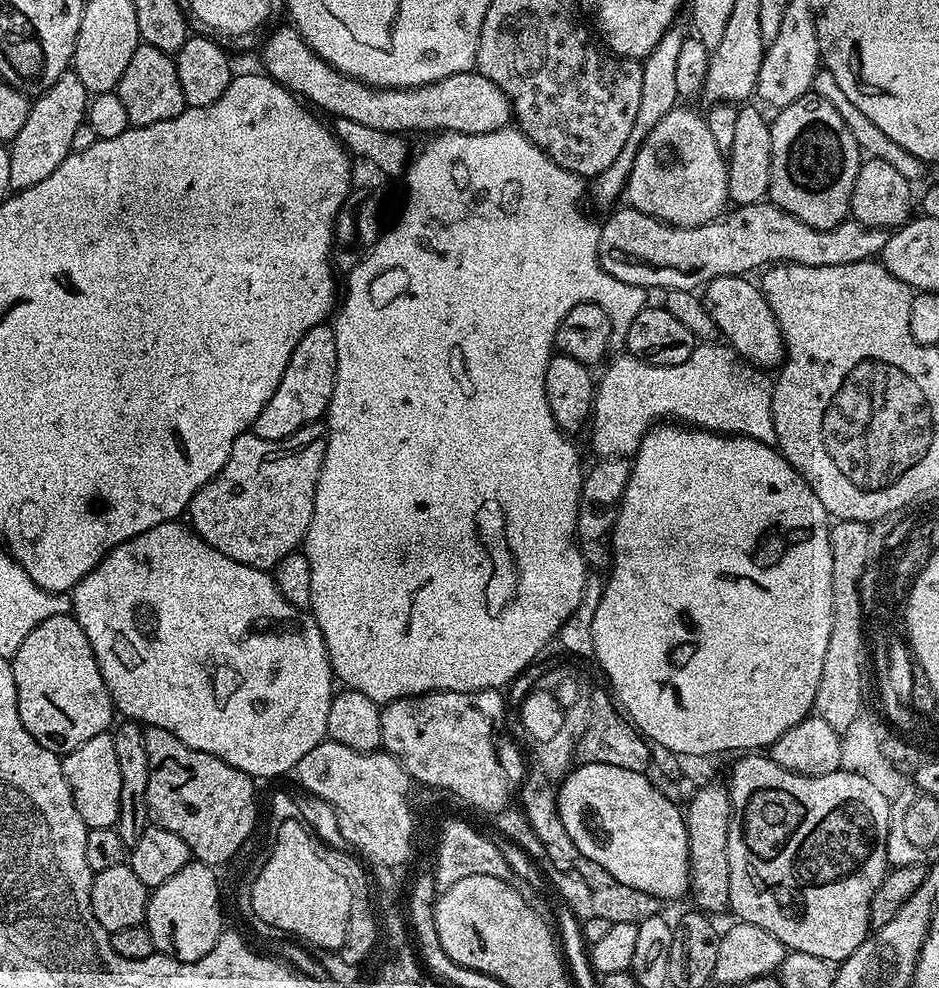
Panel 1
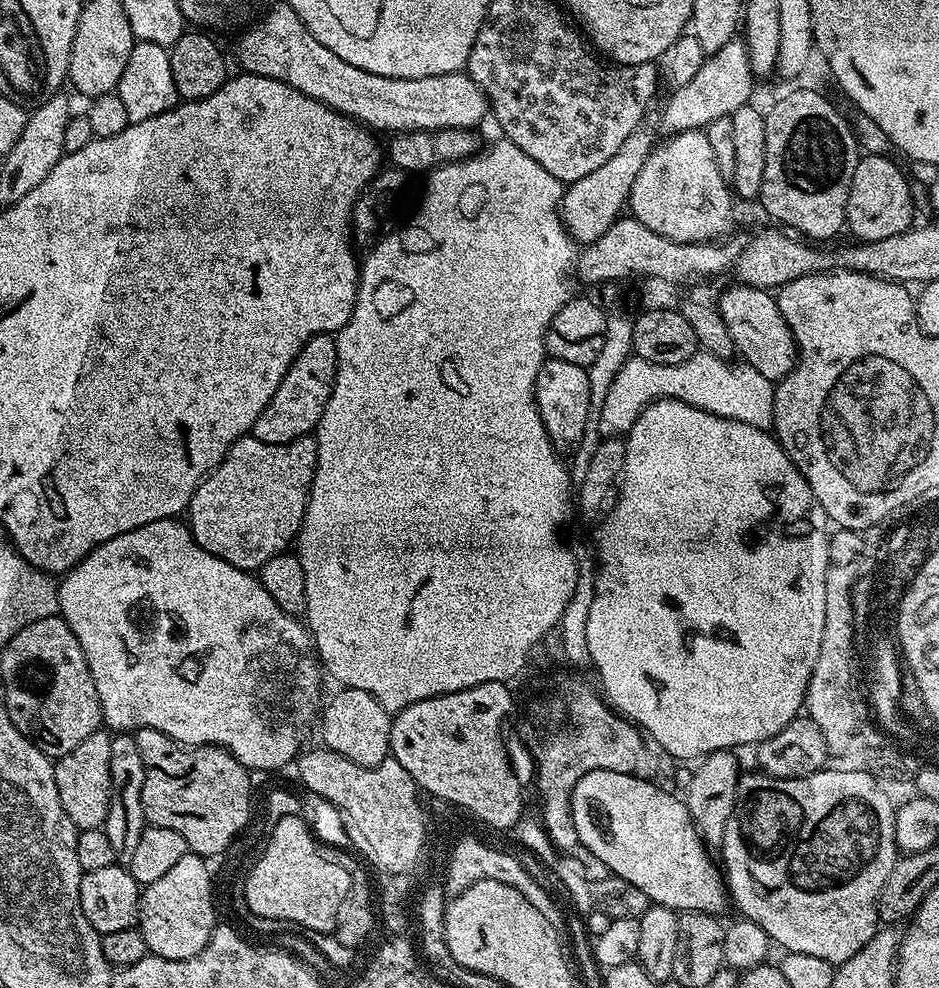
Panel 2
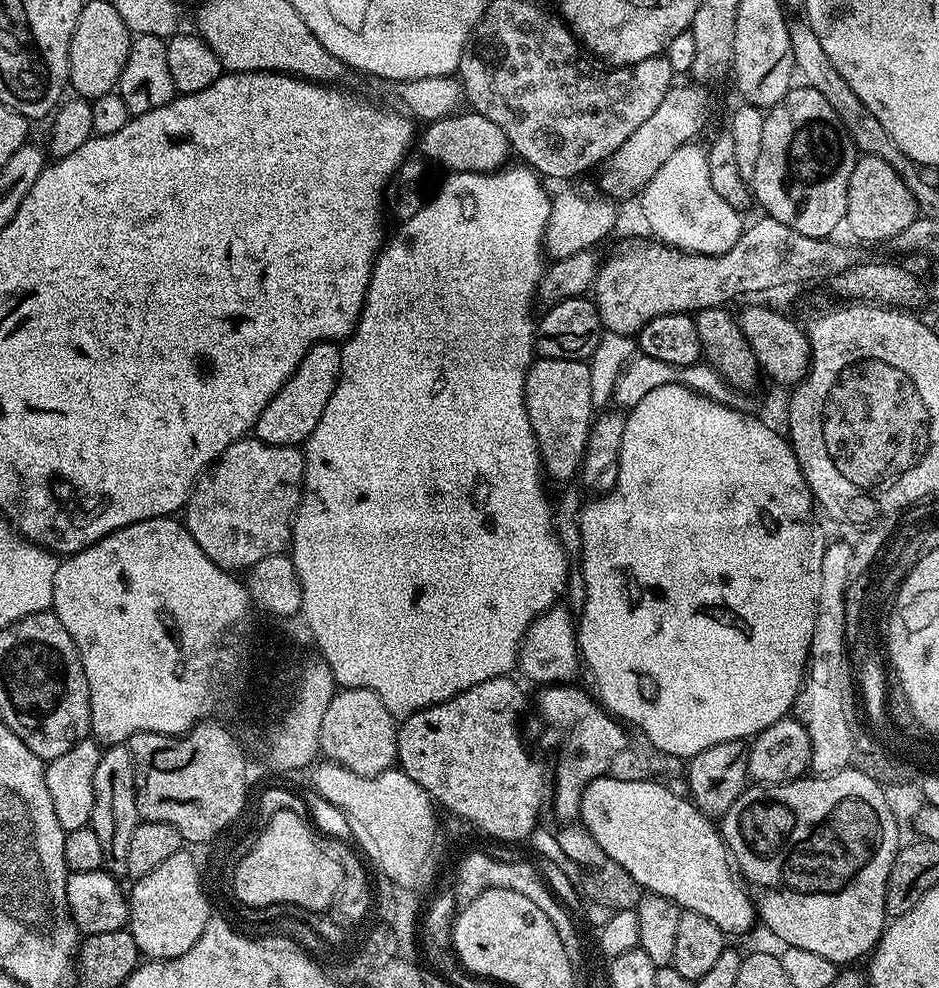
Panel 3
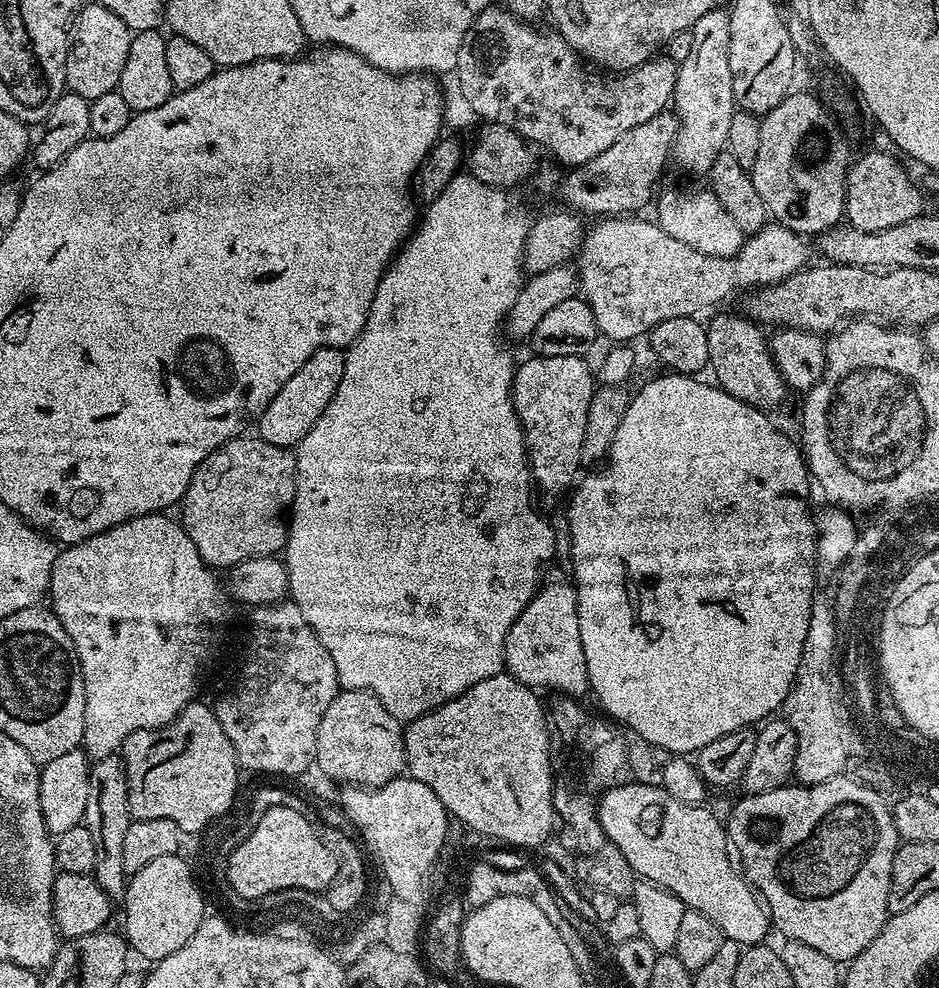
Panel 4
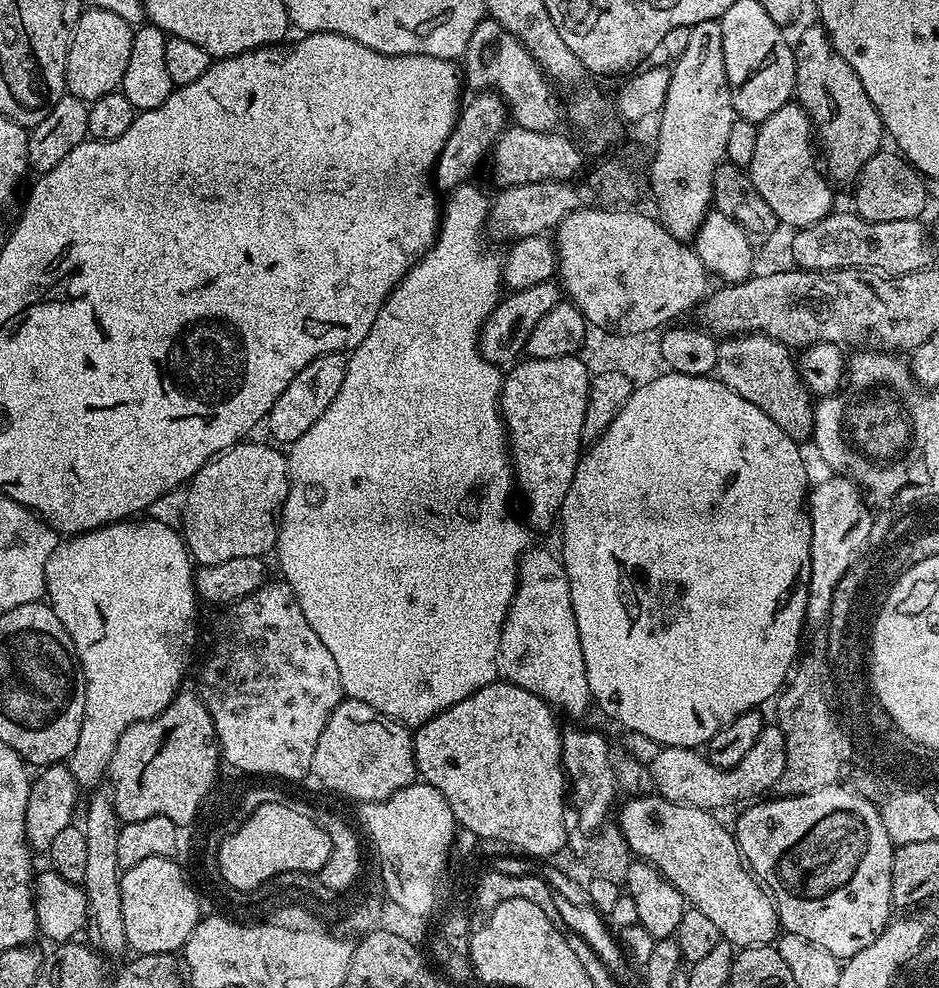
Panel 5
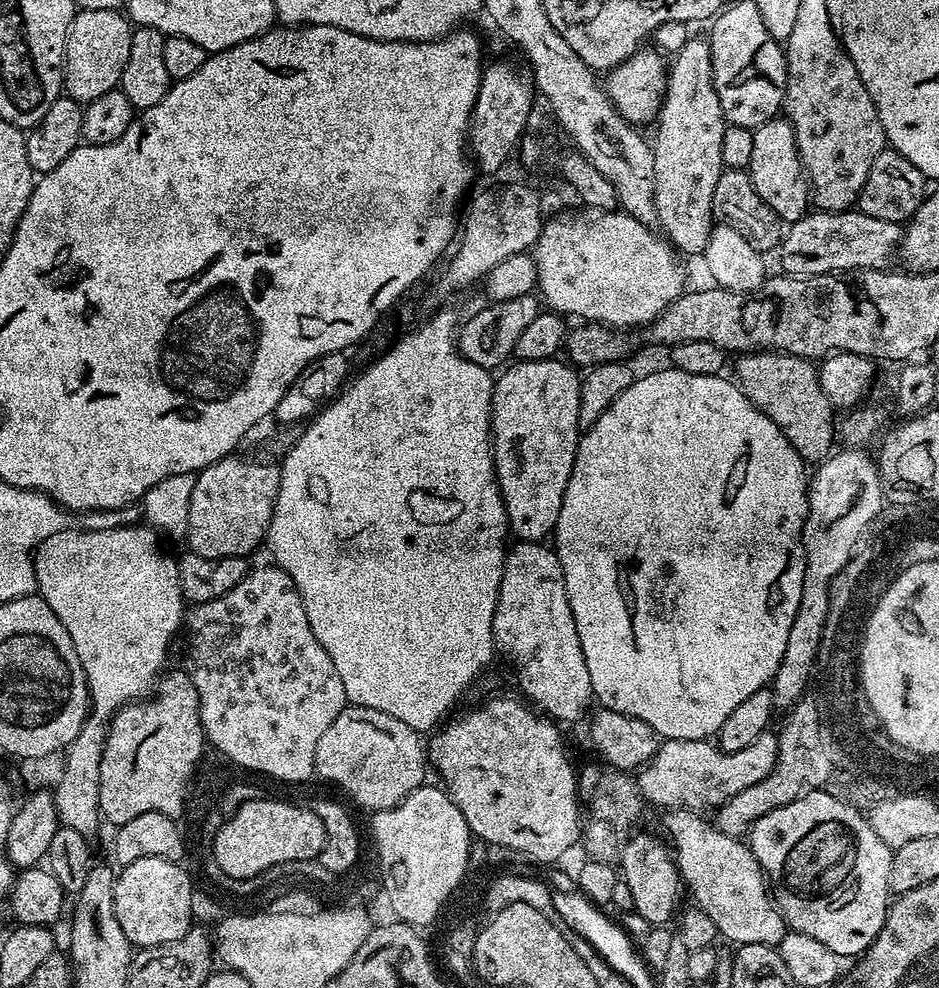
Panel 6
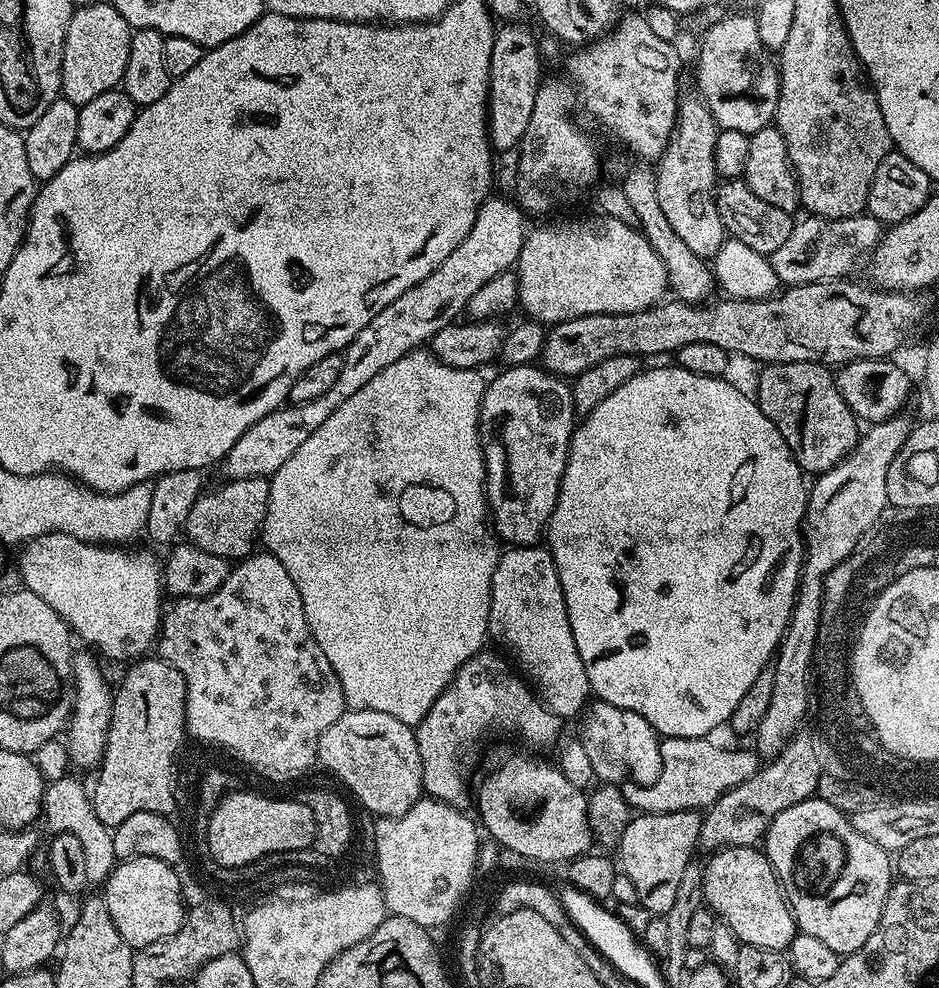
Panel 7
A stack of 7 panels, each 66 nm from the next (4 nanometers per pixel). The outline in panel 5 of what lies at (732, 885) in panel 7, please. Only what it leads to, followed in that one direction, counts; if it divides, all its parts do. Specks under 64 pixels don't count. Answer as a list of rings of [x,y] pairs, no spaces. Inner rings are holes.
[[[659,794],[633,795],[625,799],[620,808],[618,827],[625,836],[633,857],[652,864],[679,892],[691,907],[702,910],[706,918],[711,918],[718,926],[721,937],[737,949],[749,948],[755,944],[772,944],[781,931],[780,920],[776,917],[776,906],[771,895],[748,871],[736,845],[736,837],[715,820],[706,808],[691,808],[681,804],[671,804]]]

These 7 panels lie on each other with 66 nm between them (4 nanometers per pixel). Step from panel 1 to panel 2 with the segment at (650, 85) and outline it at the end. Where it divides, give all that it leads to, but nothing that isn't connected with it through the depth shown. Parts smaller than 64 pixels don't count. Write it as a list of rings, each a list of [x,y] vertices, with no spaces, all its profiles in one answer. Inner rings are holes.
[[[650,110],[642,118],[640,125],[632,131],[630,138],[622,142],[618,154],[610,158],[610,162],[598,166],[598,170],[586,174],[586,178],[578,178],[578,182],[567,185],[560,201],[560,217],[568,235],[581,245],[592,244],[602,236],[621,217],[621,210],[627,205],[628,196],[634,186],[634,178],[642,170],[646,158],[656,144],[656,128],[661,127],[660,112]]]

